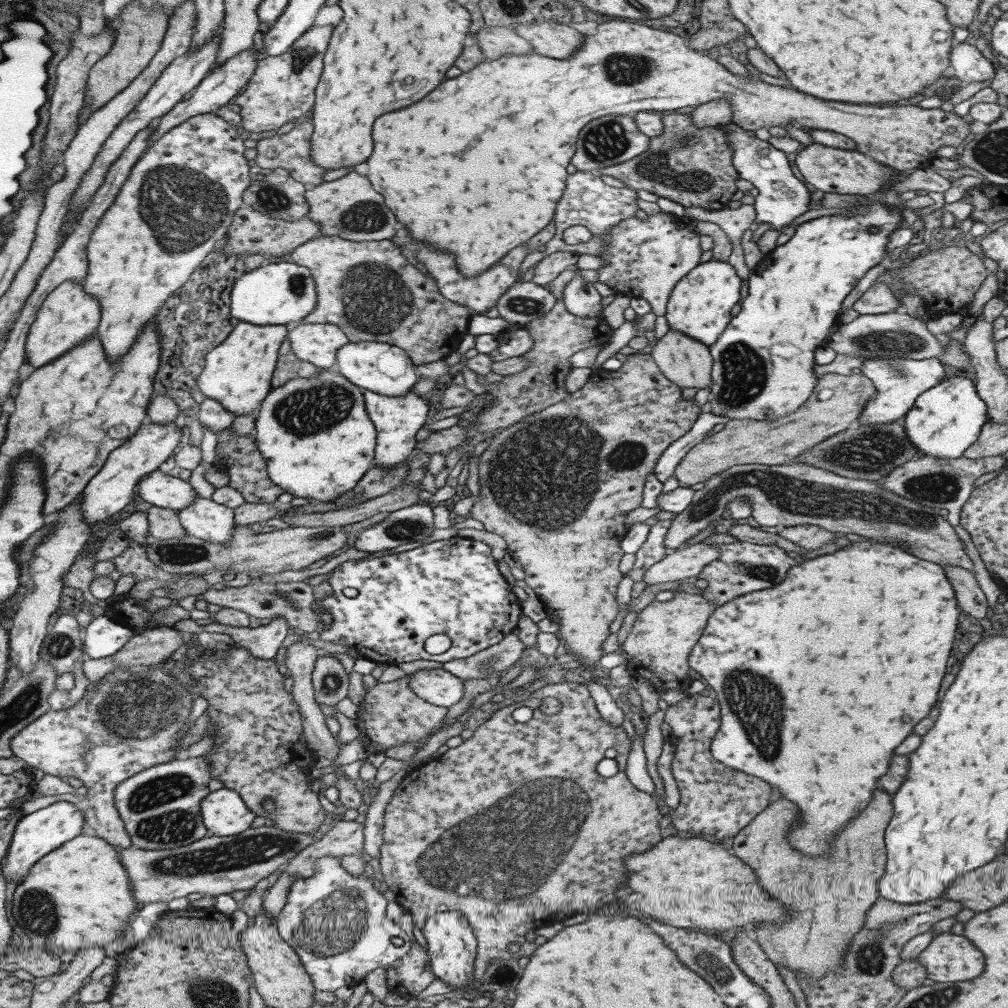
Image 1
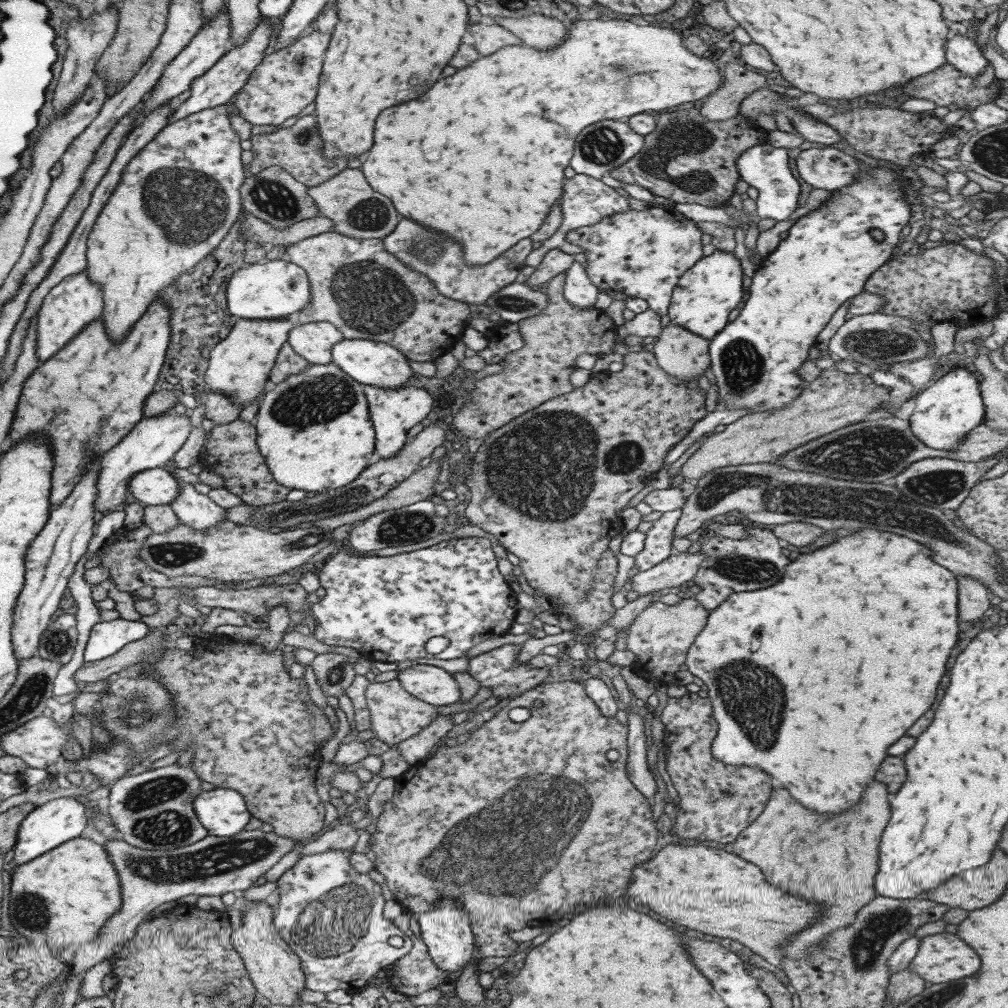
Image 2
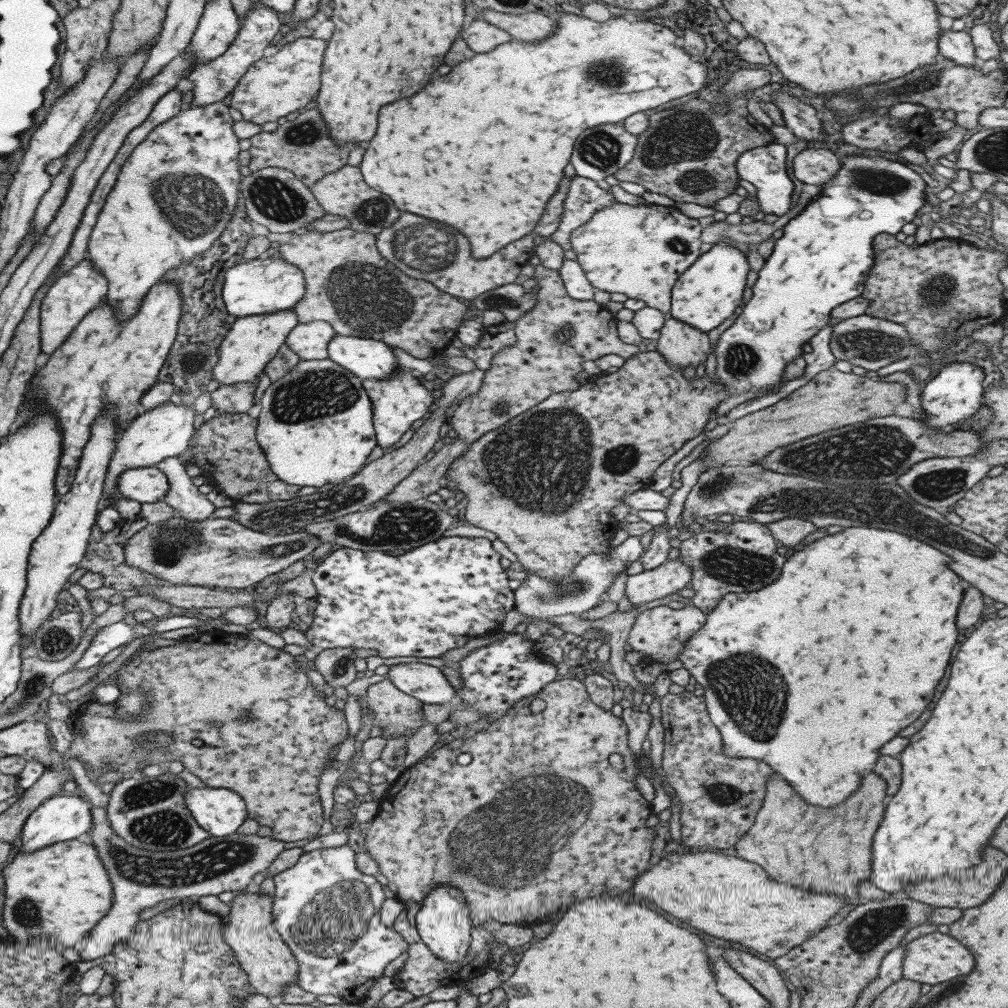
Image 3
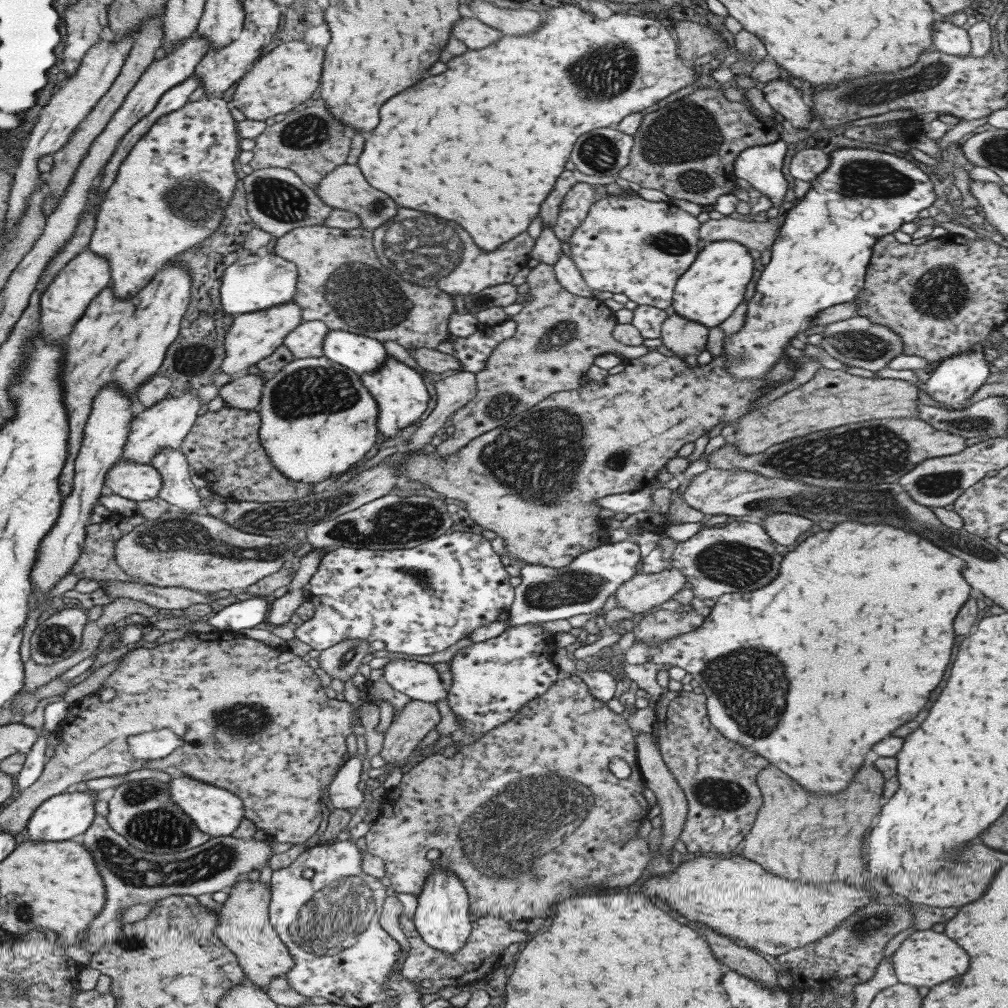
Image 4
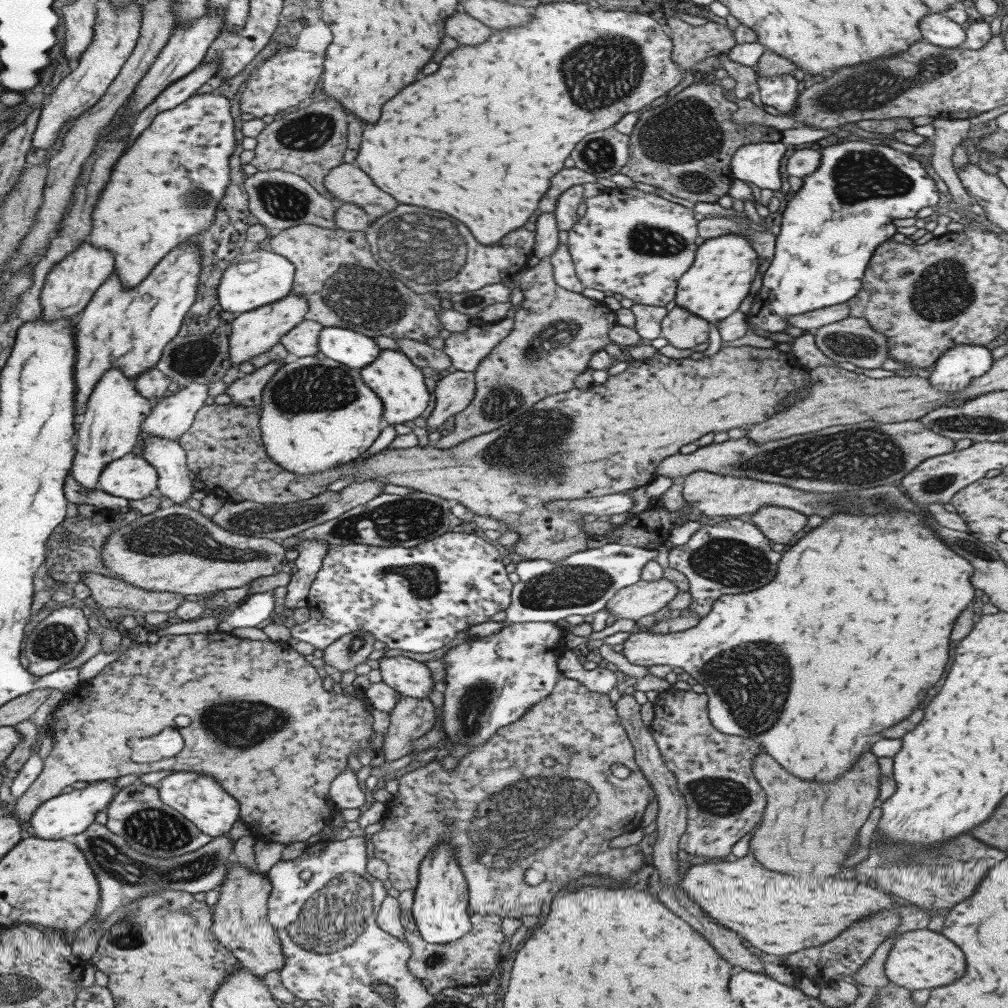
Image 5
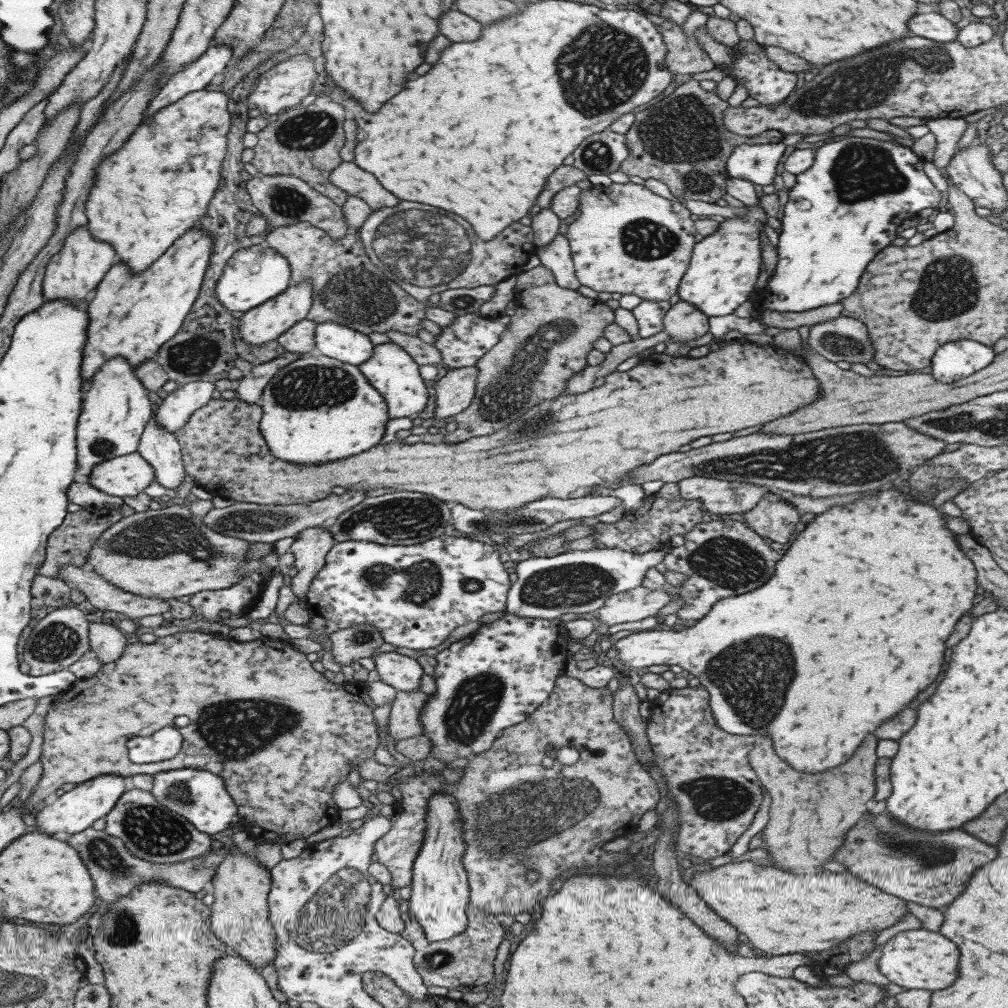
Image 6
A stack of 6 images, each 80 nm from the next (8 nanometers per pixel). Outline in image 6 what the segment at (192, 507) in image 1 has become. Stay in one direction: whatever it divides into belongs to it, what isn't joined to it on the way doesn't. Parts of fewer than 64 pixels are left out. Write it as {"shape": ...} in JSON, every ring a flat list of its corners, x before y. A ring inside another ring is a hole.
{"shape":[[151,416,141,433,136,451,153,469,154,480,175,493,185,474,180,446,174,434,160,427]]}

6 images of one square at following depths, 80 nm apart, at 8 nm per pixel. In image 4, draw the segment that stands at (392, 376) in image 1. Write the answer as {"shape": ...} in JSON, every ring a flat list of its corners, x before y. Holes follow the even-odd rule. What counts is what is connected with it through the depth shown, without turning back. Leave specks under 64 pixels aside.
{"shape":[[340,330,326,332,322,354,358,375,377,371,387,360,385,349,378,340]]}

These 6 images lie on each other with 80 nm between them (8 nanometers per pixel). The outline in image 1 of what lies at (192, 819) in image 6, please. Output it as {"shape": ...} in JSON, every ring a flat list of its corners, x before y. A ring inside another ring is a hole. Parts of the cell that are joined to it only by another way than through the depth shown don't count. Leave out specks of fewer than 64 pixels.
{"shape":[[222,787,209,791,199,801,199,812,206,837,235,836,249,828,255,813,241,800,238,792]]}

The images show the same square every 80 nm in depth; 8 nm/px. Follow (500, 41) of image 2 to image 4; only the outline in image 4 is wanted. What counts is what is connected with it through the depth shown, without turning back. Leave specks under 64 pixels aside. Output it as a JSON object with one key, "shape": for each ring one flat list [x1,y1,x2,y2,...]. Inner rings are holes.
{"shape":[[461,18,461,20,457,20,453,24,451,34,471,50,479,50,495,42,503,35,498,30,479,22,476,18]]}

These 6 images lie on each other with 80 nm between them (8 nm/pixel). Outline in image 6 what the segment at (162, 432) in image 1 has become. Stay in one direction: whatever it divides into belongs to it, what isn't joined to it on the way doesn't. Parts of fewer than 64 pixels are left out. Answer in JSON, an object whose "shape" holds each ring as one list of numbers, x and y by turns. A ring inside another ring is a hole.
{"shape":[[197,381,177,386,164,394,161,405,153,414,156,423,173,433,184,426,193,411,205,406,212,398,213,383]]}

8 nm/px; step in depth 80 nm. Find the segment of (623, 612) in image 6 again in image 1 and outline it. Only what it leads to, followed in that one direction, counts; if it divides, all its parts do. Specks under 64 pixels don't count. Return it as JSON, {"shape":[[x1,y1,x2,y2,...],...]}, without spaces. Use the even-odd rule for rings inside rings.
{"shape":[[695,543,667,552,666,556,653,564,643,574,646,586,665,582,682,581,683,578,698,577,699,572,713,560,719,551,712,544]]}

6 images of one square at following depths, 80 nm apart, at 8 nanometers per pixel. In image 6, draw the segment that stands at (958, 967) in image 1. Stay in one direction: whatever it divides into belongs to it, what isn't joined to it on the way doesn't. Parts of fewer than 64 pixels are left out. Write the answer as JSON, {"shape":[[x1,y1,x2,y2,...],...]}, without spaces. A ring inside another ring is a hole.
{"shape":[[921,927,898,932,889,937,880,949,881,956,877,958,877,970,888,982,893,982,901,988,935,991,947,988,957,978,959,952,951,940,943,938,938,932,931,932]]}

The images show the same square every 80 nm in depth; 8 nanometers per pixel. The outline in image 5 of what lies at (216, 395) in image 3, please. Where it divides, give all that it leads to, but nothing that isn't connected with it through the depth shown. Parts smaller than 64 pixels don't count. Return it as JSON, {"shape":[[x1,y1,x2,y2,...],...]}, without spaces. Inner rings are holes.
{"shape":[[271,362,263,368,254,369,248,375,239,375,224,392,236,405,257,407,264,385,282,364,282,362]]}

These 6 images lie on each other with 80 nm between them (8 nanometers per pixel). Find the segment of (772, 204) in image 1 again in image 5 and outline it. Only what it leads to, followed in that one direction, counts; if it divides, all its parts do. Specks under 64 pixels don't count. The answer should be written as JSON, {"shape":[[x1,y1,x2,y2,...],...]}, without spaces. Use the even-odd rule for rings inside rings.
{"shape":[[780,141,741,146,729,161,730,171,735,179,760,189,778,191,781,186,779,162,785,150,786,146]]}

